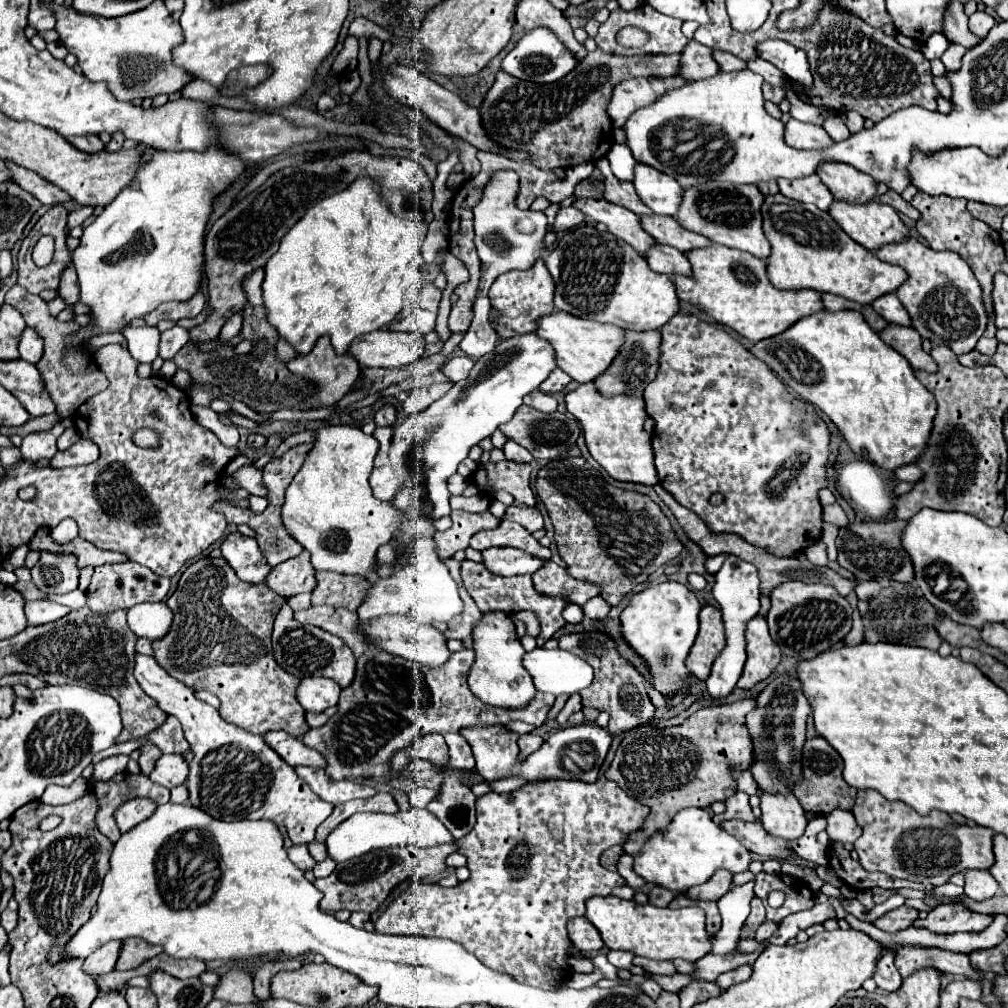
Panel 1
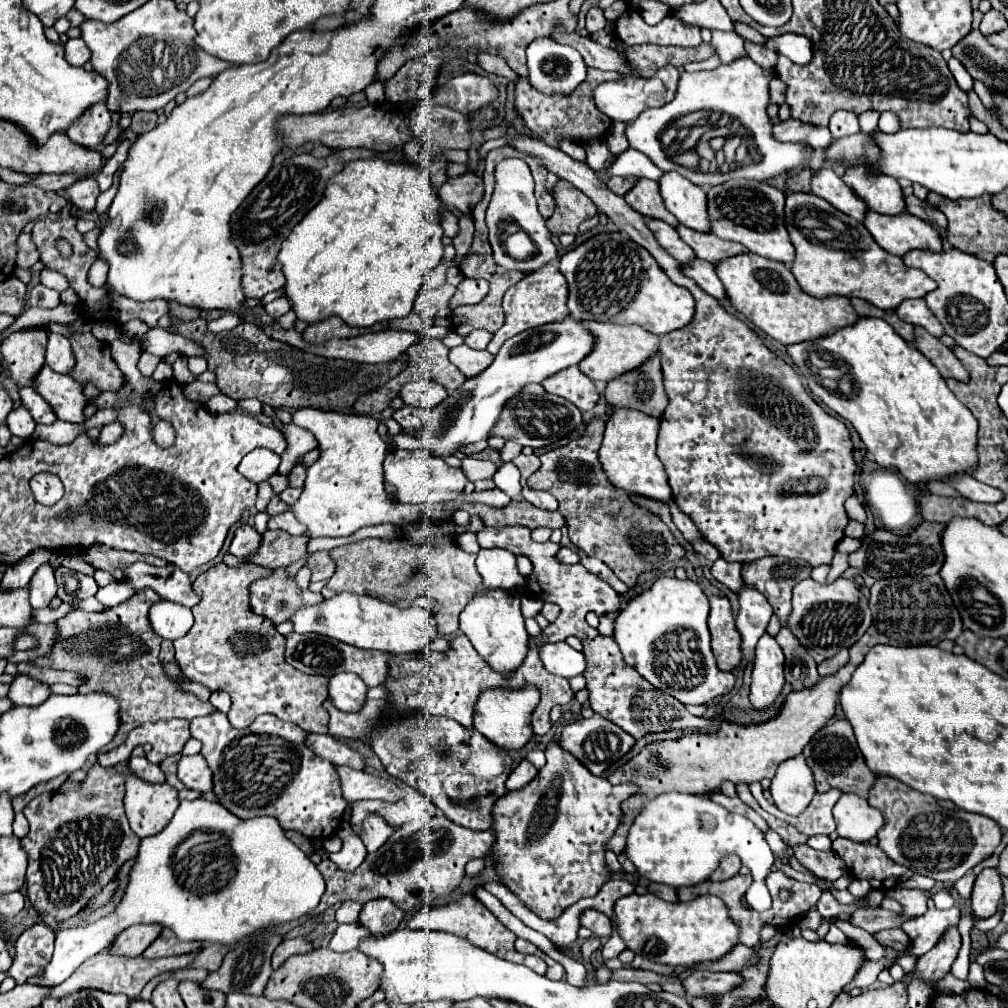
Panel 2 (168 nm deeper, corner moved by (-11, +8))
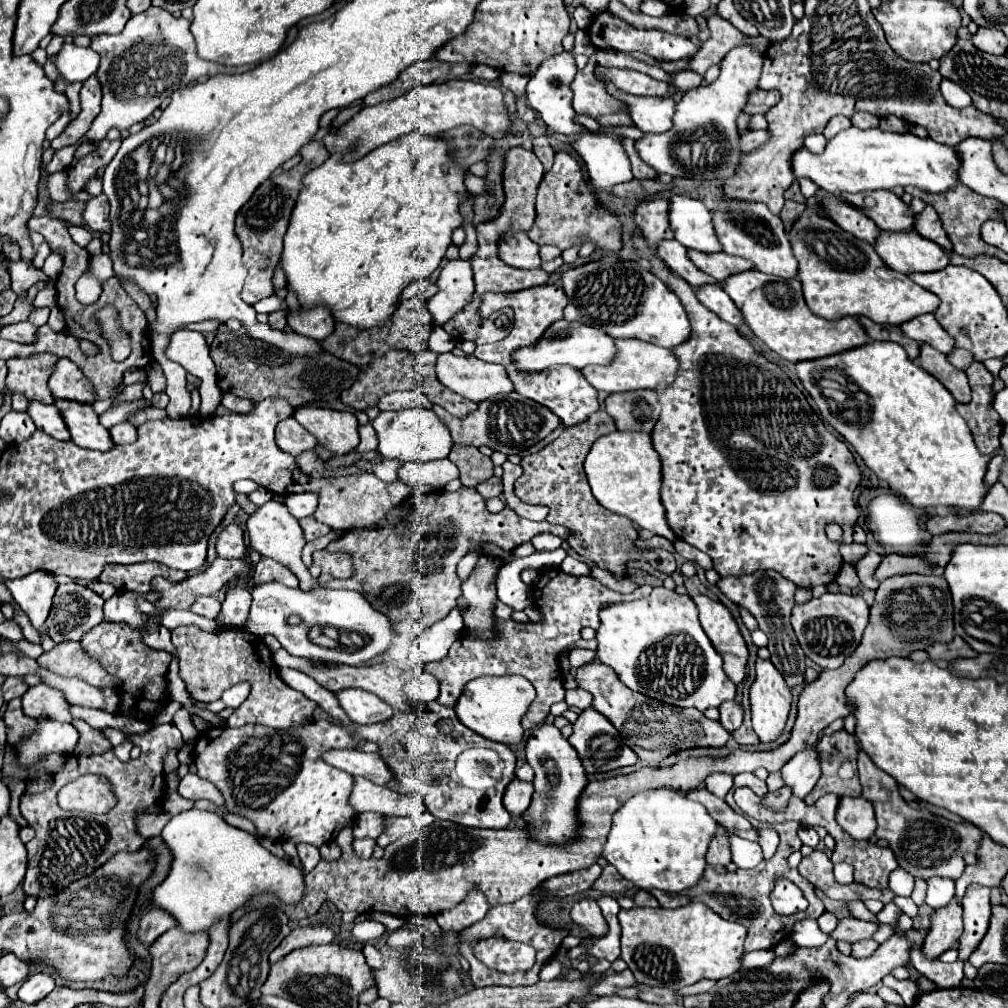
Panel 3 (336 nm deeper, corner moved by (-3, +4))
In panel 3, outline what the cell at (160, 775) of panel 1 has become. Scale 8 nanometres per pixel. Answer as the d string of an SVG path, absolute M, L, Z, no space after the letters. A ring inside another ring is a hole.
M186 773L182 779L180 779L180 787L178 787L178 793L184 797L184 799L208 799L212 803L216 803L218 807L224 805L224 799L220 797L220 791L216 789L216 785L212 785L210 781L206 779L200 779L196 773Z

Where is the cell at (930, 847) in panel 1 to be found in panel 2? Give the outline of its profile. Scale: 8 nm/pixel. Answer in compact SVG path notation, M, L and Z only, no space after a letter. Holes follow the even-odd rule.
M876 775L868 803L880 809L886 821L878 831L880 849L892 861L934 881L958 881L968 869L988 859L1002 839L1002 829L996 821L962 809L944 809L932 795L908 789L908 785L902 785L894 777Z

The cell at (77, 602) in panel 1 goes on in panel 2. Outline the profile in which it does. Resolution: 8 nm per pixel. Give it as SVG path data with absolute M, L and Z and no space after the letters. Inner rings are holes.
M112 583L112 585L108 585L108 587L100 587L98 589L98 593L96 593L96 599L100 601L100 603L104 603L104 605L108 605L108 607L114 607L114 605L118 605L118 603L124 603L124 601L128 601L130 597L134 597L134 593L136 593L136 589L132 587L132 585L128 585L128 583Z

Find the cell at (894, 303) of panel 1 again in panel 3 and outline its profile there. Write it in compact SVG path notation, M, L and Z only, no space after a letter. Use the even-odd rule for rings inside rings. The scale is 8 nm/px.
M924 313L924 315L916 315L910 321L904 321L900 325L900 329L904 331L904 335L908 335L910 339L918 341L918 343L928 343L934 349L942 351L942 353L950 353L954 349L954 341L952 337L940 327L940 323L934 319L932 313Z

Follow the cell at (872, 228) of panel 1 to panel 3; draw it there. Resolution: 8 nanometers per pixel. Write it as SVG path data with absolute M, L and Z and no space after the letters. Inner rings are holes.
M880 231L874 249L890 269L900 273L938 271L948 265L948 257L942 247L930 239L924 239L916 231Z

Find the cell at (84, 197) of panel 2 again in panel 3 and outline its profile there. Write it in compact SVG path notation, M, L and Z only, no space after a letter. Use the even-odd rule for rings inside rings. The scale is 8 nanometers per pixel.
M102 195L90 197L86 201L86 209L82 213L84 225L88 225L94 231L110 231L110 221L108 221L108 199Z

